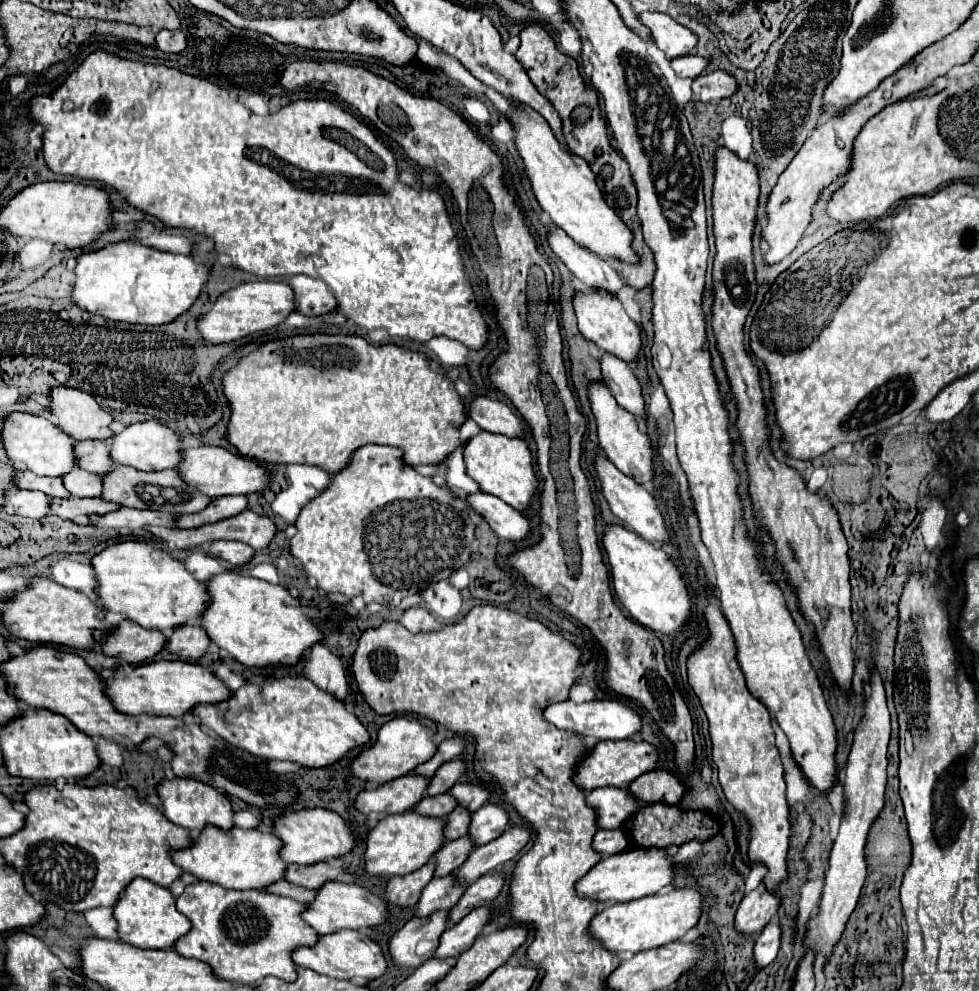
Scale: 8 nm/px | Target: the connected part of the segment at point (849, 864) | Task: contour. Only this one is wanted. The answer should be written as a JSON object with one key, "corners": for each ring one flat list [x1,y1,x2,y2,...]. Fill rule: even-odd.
{"corners":[[874,669,872,671,872,677,870,677,870,699,866,701,864,705,864,717,862,717,862,723,858,725,856,729,856,737,854,737,854,743,852,743,852,751,848,755,848,765,846,765,846,777,842,781,842,787,844,787,844,803,842,803,842,817,840,817,840,829,838,829,838,837,834,841,834,847,830,851,830,861,828,861,828,871,826,871,826,883,824,883,824,891,822,891,822,899,820,899,820,909,818,909,818,915,816,919,812,919,808,923,808,933,806,933,806,939,804,943,808,947,812,947,816,953,822,953,822,957,826,959,826,955,830,955,832,947,836,945,836,941,840,939,842,931,844,931,844,923,848,921,850,913,854,911,856,907,856,901,858,901,858,895,860,895,860,889,864,885,864,879,866,879,866,863,864,863,864,845,866,845,866,835,868,835,868,829,872,825,872,821,876,819,876,815,880,813,882,805,884,805,884,787,886,787,886,765,888,765,888,759,886,759,886,747,888,747,888,741,890,741,890,711,886,707,886,695,884,695,884,687,882,687,882,679,878,675,878,671]]}

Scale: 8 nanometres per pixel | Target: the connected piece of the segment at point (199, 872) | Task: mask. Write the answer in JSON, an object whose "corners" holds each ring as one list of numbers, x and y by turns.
{"corners":[[204,827,196,837,192,837,192,845,188,849,174,851,172,859,182,871,224,889,264,889,284,877,286,863,278,857,280,845,278,837,258,829,232,827,230,831,218,831,216,827]]}

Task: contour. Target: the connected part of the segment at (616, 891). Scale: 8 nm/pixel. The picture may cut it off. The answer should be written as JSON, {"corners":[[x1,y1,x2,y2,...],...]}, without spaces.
{"corners":[[628,849,610,857,600,859,582,879,578,879,576,893,584,899,594,899,600,905,604,903,626,903,646,895,654,895,658,889,670,885,672,881,672,863,664,849]]}

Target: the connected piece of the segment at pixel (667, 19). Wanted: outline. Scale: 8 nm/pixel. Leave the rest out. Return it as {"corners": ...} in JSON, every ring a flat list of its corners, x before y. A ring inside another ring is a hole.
{"corners":[[642,11,638,19,650,29,650,43,656,45,666,57,682,57,694,53,696,35,684,25,676,23,670,15,656,11]]}

